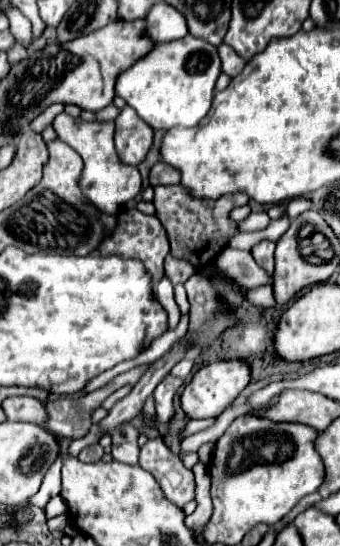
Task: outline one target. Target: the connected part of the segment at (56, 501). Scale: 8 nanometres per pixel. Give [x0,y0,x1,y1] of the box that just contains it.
[46,495,68,519]

